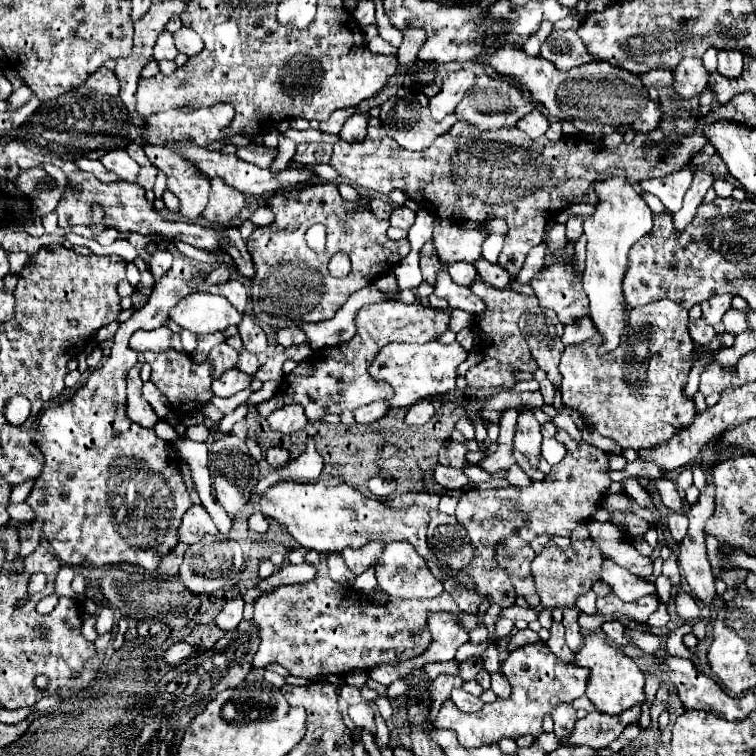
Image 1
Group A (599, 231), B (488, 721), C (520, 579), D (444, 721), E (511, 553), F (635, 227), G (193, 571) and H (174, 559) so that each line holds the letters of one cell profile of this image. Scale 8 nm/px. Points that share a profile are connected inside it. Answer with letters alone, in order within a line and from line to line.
A F
B D
C E
G
H

